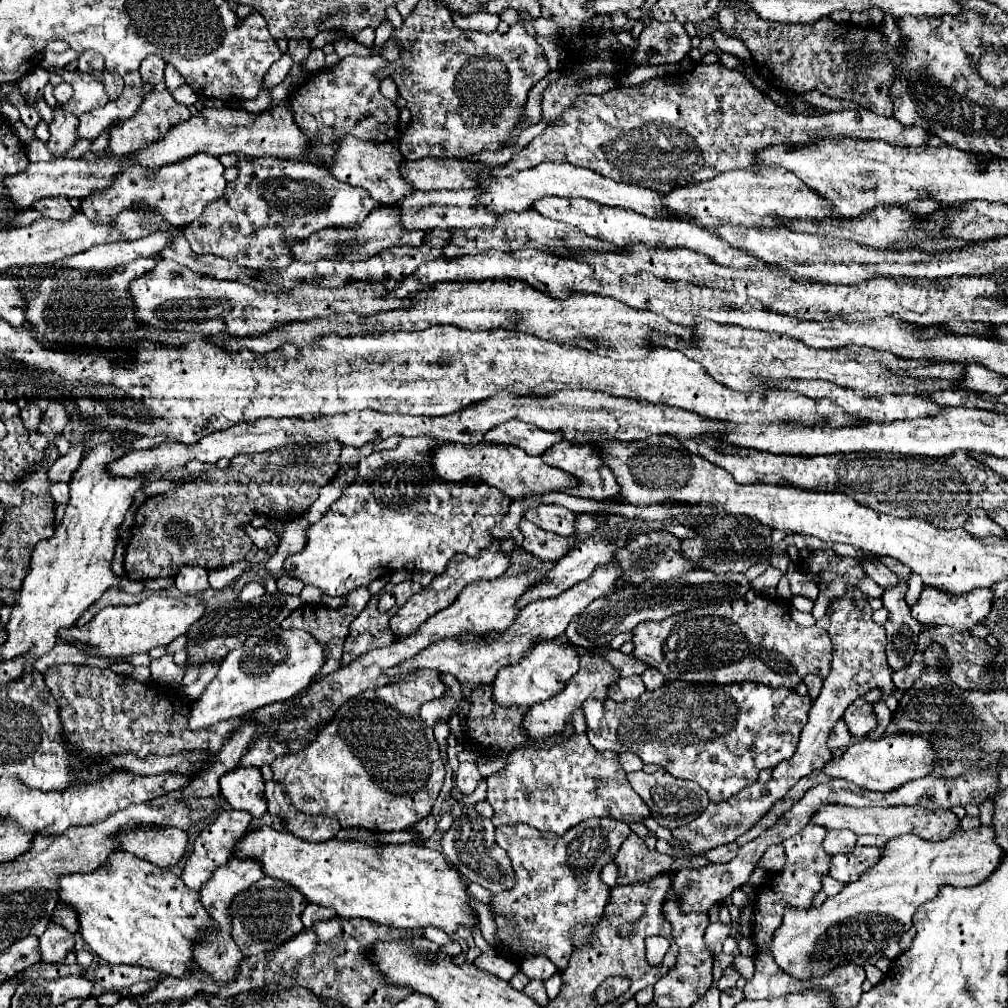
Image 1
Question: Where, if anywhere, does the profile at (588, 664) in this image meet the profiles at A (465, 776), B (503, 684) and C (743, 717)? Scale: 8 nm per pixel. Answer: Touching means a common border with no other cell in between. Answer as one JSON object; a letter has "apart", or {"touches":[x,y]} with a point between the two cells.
{"A":"apart","B":{"touches":[563,686]},"C":{"touches":[594,698]}}

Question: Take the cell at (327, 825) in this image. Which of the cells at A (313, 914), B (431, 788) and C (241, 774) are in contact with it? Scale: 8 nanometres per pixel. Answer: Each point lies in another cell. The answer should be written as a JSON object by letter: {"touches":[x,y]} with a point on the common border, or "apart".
{"A":"apart","B":{"touches":[302,811]},"C":{"touches":[265,796]}}

